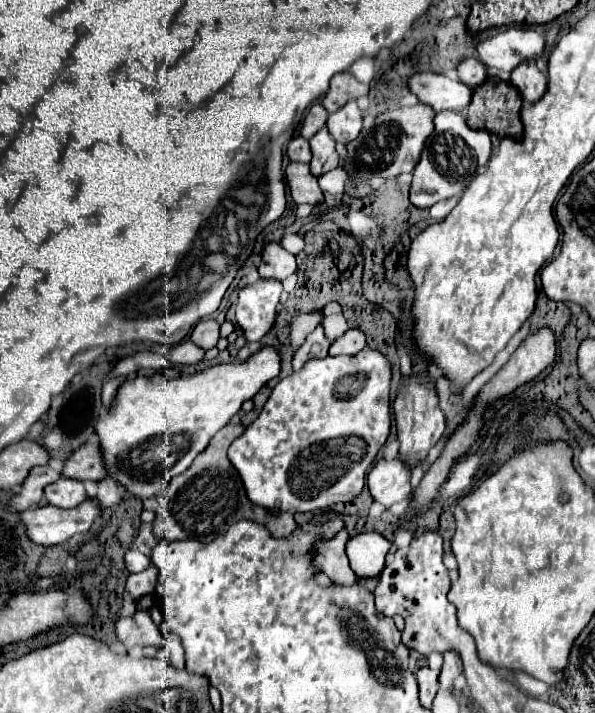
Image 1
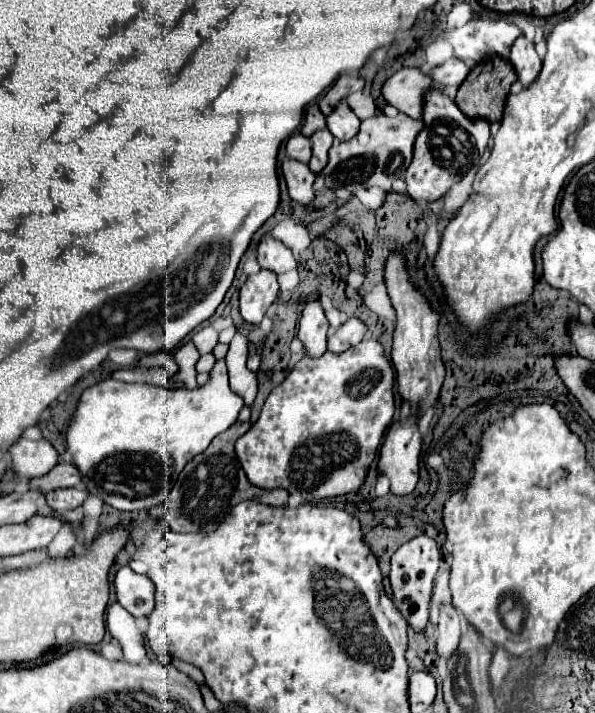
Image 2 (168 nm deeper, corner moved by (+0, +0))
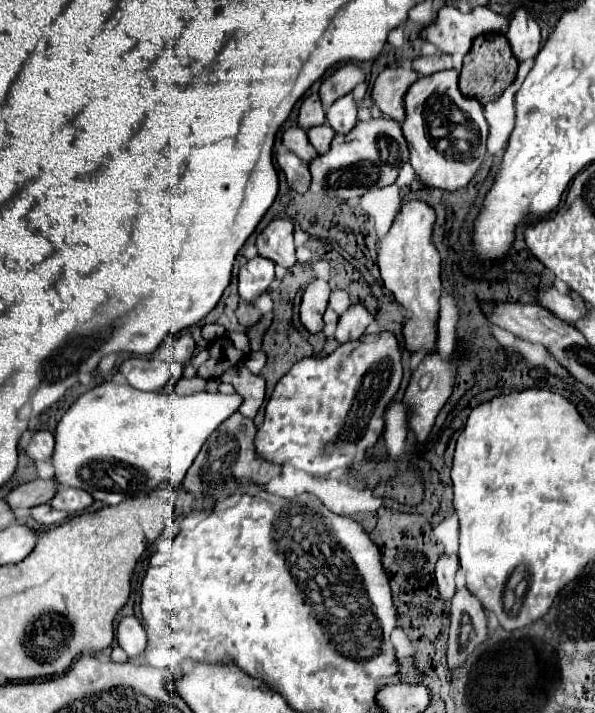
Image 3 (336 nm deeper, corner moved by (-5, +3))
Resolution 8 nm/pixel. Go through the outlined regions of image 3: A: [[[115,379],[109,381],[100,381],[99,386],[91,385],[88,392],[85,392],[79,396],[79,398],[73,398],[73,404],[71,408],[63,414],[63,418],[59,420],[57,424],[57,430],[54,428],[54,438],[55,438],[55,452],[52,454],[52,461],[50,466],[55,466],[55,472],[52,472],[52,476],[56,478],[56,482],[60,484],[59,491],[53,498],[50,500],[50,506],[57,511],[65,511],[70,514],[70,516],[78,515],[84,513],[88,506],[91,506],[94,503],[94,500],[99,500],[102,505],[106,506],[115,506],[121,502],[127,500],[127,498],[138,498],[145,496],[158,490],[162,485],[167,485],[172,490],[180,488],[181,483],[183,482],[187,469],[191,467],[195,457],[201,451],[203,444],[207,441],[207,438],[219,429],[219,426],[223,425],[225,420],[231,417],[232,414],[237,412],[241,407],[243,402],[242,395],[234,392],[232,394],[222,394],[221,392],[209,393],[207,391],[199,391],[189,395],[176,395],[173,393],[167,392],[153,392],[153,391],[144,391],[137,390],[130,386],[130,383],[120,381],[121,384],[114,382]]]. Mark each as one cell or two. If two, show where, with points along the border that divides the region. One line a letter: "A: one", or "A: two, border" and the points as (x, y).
A: two, border (60, 487), (71, 486), (84, 489), (94, 499)

